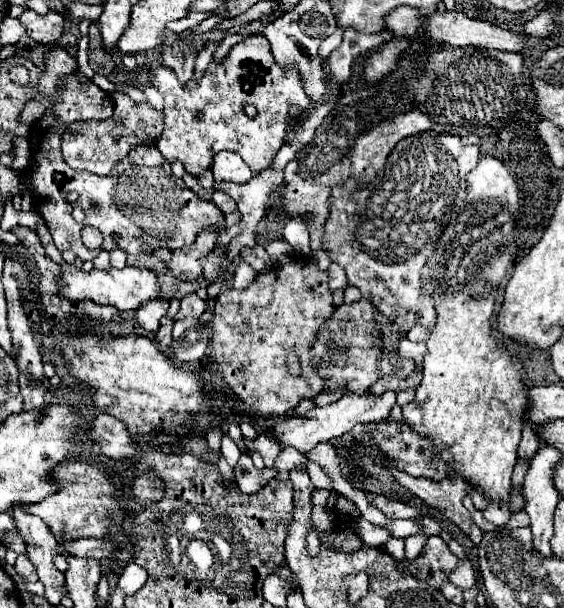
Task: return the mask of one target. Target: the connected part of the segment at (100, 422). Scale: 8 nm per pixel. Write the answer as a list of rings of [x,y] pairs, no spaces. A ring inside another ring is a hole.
[[[97,414],[91,420],[87,440],[97,442],[101,446],[101,454],[115,460],[133,458],[139,450],[139,446],[131,442],[125,424],[119,424],[119,420],[109,414]]]

